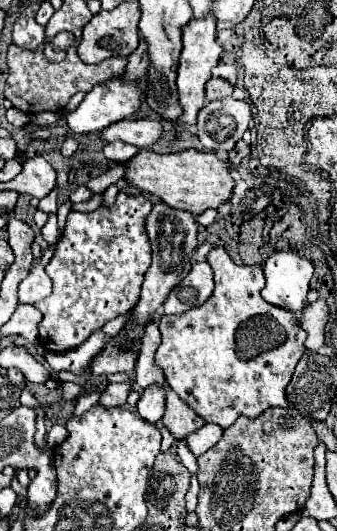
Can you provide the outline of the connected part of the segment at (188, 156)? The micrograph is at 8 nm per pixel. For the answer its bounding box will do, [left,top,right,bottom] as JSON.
[126,149,234,213]

